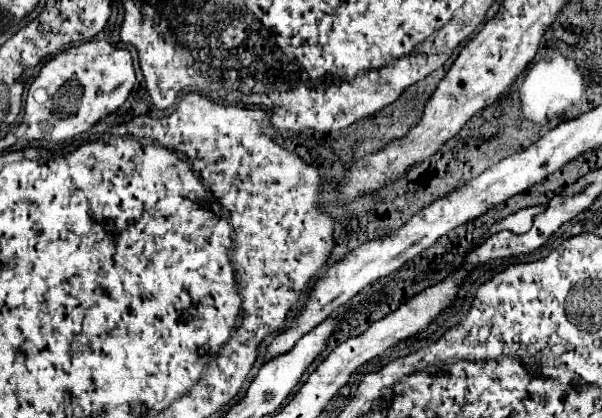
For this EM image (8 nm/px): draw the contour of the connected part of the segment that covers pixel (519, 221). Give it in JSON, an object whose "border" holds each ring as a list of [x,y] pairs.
{"border":[[[536,205],[536,207],[520,209],[520,211],[516,211],[516,213],[508,215],[506,219],[498,221],[498,223],[488,231],[488,235],[496,233],[496,231],[502,231],[502,229],[510,229],[510,231],[514,231],[514,233],[524,233],[524,231],[530,229],[530,225],[532,225],[532,217],[538,215],[538,213],[542,213],[542,211],[544,211],[544,205]]]}

